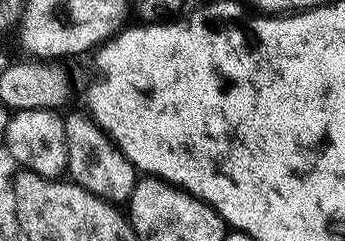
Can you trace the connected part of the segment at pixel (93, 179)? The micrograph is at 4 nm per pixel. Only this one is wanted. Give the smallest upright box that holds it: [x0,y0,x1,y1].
[66,114,140,204]

